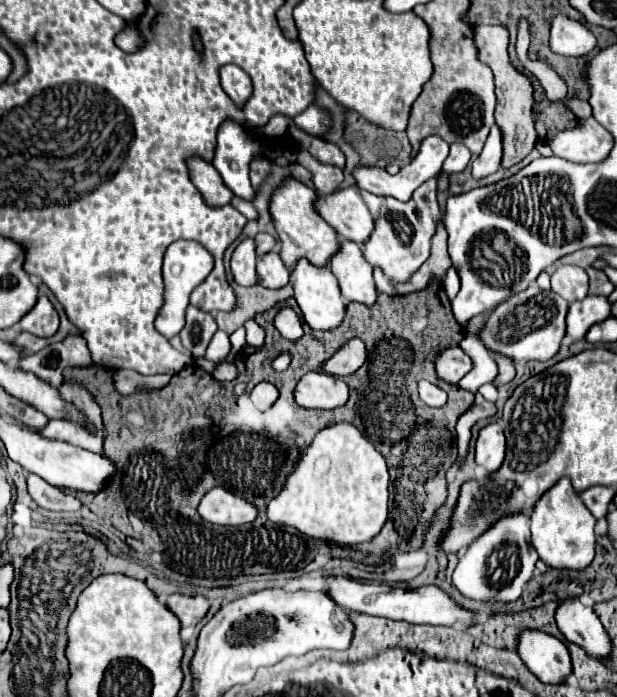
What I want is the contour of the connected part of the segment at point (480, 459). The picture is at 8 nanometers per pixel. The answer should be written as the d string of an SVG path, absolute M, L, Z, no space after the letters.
M492 422L484 426L476 440L476 456L474 456L476 464L486 468L488 472L494 472L498 470L498 466L502 466L504 452L506 452L506 438L500 424Z

